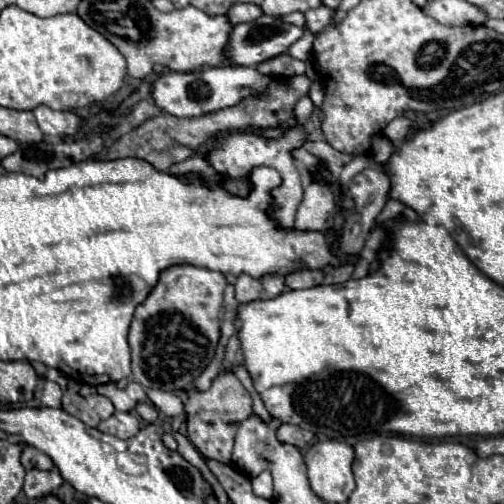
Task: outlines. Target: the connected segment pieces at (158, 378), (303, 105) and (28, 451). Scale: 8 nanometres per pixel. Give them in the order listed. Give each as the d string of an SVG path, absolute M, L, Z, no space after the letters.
M171 265L165 271L161 271L157 285L151 289L147 299L141 305L137 305L129 329L131 369L133 379L137 383L141 383L145 389L161 389L175 393L179 389L187 389L193 383L193 379L197 379L203 373L203 369L215 357L215 347L219 341L219 311L225 287L225 275L219 271L195 265Z
M301 97L301 99L297 101L297 105L295 105L295 117L297 117L297 123L303 125L303 123L309 119L311 111L313 111L311 99L309 99L309 97Z
M25 445L25 447L23 447L21 463L23 463L25 469L33 469L33 467L37 467L37 469L45 469L45 471L53 469L53 461L51 461L51 457L47 457L45 453L41 453L39 449L35 449L35 447L31 447L31 445Z

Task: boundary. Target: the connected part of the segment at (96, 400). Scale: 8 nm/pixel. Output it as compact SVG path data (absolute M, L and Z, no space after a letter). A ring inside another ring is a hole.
M71 379L65 393L63 393L61 405L69 415L81 419L89 427L97 427L103 419L109 419L115 413L115 407L107 397L103 397L99 393L81 397L79 387L81 387L81 383Z

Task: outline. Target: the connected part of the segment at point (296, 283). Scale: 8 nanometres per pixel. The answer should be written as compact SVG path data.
M295 269L285 277L285 283L289 289L307 289L307 287L315 287L323 281L325 273L323 271L313 271L313 269Z

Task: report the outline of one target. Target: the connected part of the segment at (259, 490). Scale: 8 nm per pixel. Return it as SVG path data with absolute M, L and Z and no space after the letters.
M267 471L259 473L255 479L251 479L251 485L253 485L255 495L265 497L265 499L271 499L271 497L273 497L273 481L271 481L271 473L267 473Z

